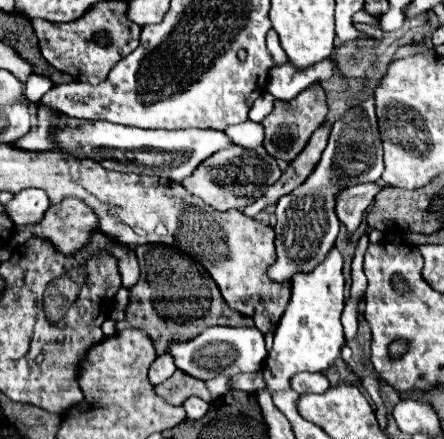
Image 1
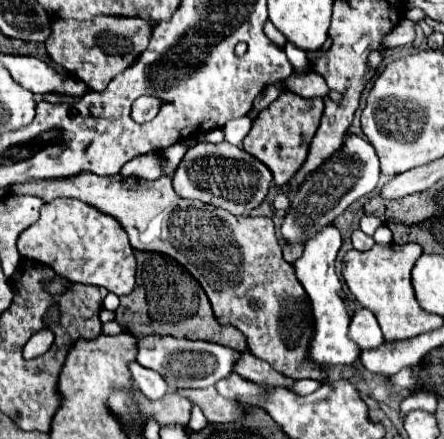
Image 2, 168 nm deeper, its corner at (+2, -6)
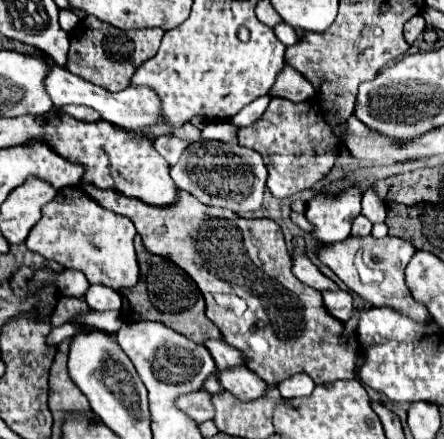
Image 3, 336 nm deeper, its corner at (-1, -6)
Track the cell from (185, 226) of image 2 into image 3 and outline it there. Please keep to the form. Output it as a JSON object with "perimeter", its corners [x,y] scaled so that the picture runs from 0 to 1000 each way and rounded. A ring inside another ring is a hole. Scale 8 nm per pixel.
{"perimeter":[[[185,419],[185,433],[225,469],[293,497],[333,574],[369,583],[401,601],[450,656],[464,679],[464,720],[495,747],[505,774],[554,811],[554,834],[604,875],[626,875],[671,847],[694,852],[712,875],[743,875],[757,866],[788,866],[802,847],[802,806],[775,788],[775,738],[739,715],[725,670],[676,642],[653,615],[653,579],[640,556],[631,515],[608,501],[554,501],[514,474],[482,474],[446,460],[432,442],[401,433],[401,456],[383,469],[342,469],[311,451],[288,451],[266,433],[225,433],[207,419]],[[523,670],[554,683],[554,706],[527,715],[518,697],[500,692],[495,674]]]}

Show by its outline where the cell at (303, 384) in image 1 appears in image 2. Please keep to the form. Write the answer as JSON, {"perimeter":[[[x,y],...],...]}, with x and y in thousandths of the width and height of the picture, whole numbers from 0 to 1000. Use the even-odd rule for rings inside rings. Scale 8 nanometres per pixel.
{"perimeter":[[[565,802],[543,806],[543,825],[525,834],[525,847],[534,847],[543,861],[556,861],[565,870],[597,870],[606,879],[655,879],[655,861],[637,861],[628,847],[619,847],[597,820],[570,811]]]}

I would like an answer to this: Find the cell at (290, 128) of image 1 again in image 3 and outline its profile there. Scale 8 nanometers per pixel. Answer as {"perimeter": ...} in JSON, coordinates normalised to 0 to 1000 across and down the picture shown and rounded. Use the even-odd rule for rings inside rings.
{"perimeter":[[[613,223],[608,241],[599,246],[599,255],[590,260],[586,273],[577,273],[568,287],[554,287],[536,301],[536,328],[550,337],[568,337],[577,342],[599,383],[604,383],[604,433],[622,446],[622,451],[644,451],[658,442],[671,442],[676,433],[689,433],[698,424],[707,424],[721,405],[730,405],[743,383],[752,378],[757,351],[761,351],[761,328],[752,305],[739,296],[725,246],[716,237],[716,228],[689,228],[689,232],[653,232],[644,223]]]}

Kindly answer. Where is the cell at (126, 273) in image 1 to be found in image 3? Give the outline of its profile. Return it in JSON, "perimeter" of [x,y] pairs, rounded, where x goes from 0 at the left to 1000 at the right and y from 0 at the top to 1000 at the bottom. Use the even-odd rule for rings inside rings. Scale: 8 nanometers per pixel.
{"perimeter":[[[153,424],[131,433],[126,451],[99,469],[90,506],[59,542],[59,560],[104,592],[189,620],[203,647],[275,661],[306,651],[315,629],[302,574],[302,538],[302,510],[284,492],[266,492],[261,483],[230,474],[198,451],[180,424]]]}

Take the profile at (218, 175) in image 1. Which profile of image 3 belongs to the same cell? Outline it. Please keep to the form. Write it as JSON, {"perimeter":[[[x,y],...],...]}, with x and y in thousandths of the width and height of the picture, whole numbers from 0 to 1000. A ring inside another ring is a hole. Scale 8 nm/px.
{"perimeter":[[[545,337],[536,346],[536,364],[523,364],[527,374],[423,374],[419,351],[396,369],[396,378],[383,383],[383,401],[392,419],[405,433],[428,437],[437,451],[446,451],[455,465],[468,469],[495,469],[495,474],[518,474],[532,487],[545,483],[577,483],[590,469],[595,433],[599,433],[599,410],[604,410],[604,387],[572,342]]]}

